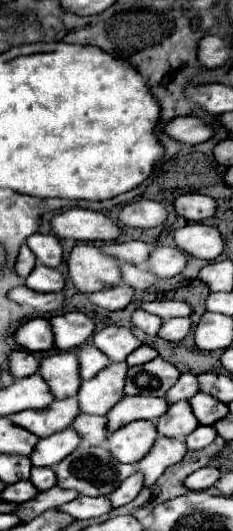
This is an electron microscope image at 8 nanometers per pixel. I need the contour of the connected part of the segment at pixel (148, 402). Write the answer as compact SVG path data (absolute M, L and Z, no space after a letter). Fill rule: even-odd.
M137 396L137 398L121 398L105 416L107 418L107 430L115 432L121 426L133 422L133 420L155 420L169 408L165 398L155 396Z

